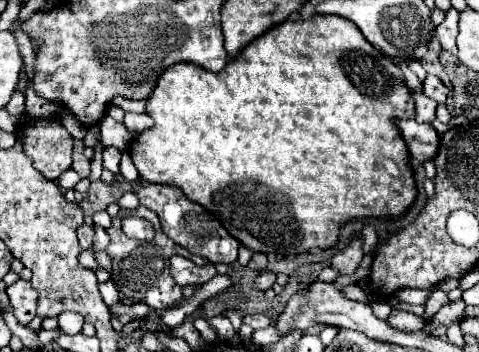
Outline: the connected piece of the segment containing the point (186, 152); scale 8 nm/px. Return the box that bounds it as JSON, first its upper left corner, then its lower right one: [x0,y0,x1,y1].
[129,16,417,256]

